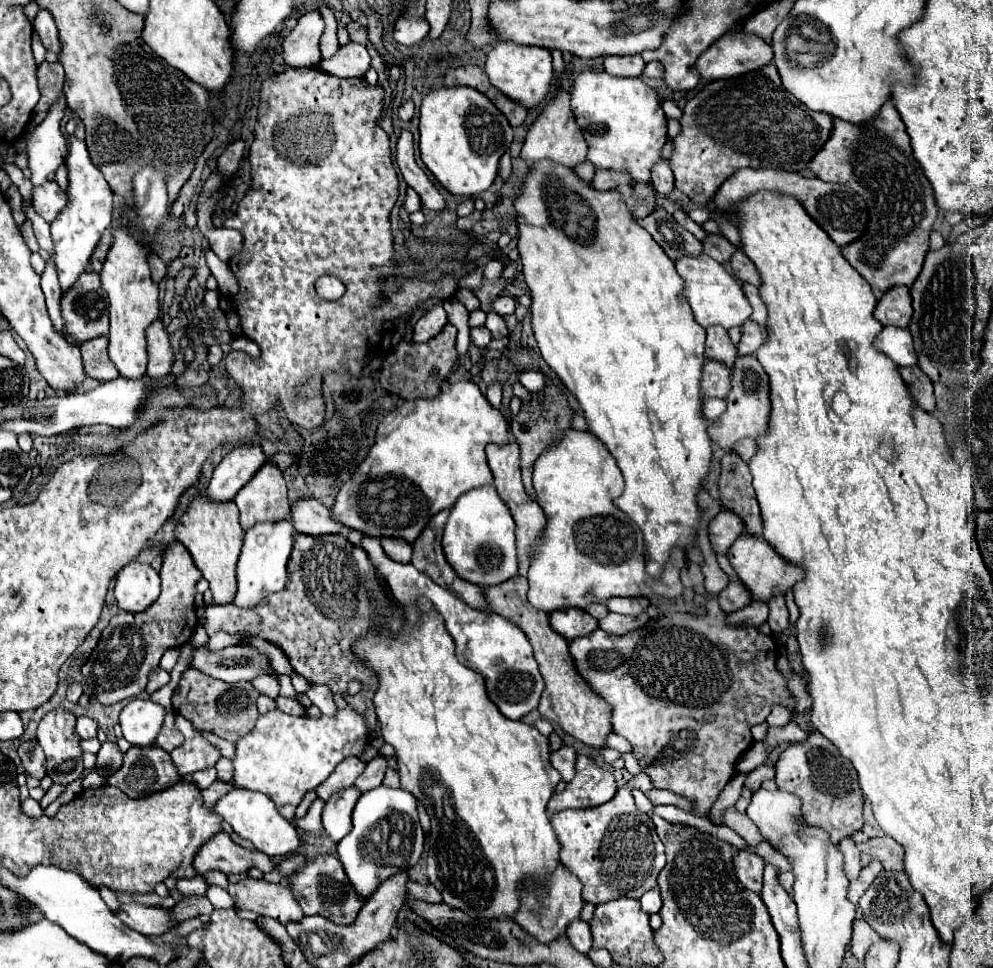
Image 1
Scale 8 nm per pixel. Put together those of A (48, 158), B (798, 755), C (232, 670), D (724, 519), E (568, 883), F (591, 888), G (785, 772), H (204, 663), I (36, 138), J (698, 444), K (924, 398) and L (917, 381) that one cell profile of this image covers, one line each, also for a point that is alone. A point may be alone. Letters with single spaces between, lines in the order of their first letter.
A I
B G
C H
D
E
F
J
K L

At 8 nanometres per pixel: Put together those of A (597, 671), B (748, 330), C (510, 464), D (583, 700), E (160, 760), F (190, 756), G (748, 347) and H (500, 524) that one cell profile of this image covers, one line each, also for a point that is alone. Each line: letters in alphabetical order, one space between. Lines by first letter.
A
B G
C
D
E
F
H

